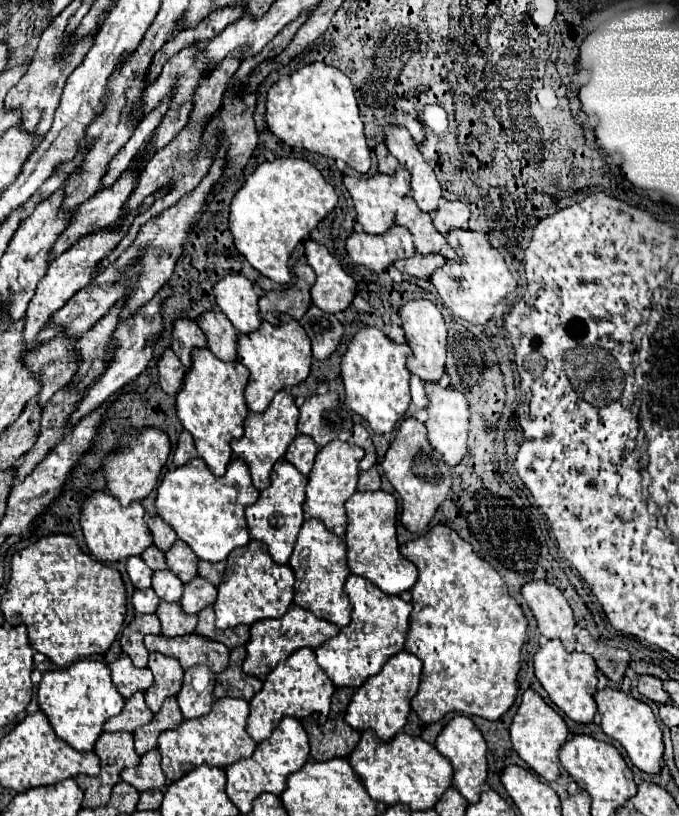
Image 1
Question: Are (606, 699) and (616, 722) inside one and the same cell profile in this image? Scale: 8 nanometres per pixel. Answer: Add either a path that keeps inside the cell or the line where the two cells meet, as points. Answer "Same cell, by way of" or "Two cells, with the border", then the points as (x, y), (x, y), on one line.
Same cell, by way of (613, 711)

